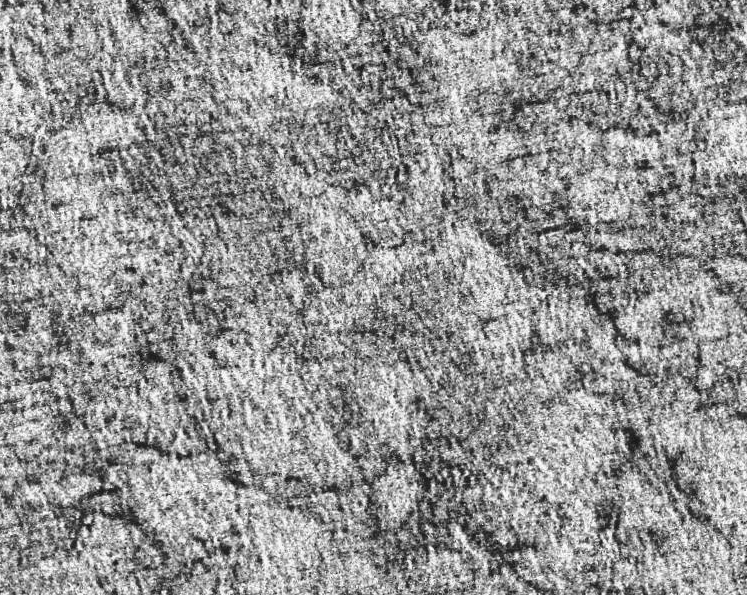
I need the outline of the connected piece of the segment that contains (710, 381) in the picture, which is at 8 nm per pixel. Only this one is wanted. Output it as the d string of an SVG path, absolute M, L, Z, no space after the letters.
M700 367L698 375L696 375L696 389L698 389L698 393L710 393L712 385L714 385L714 375L708 369Z

